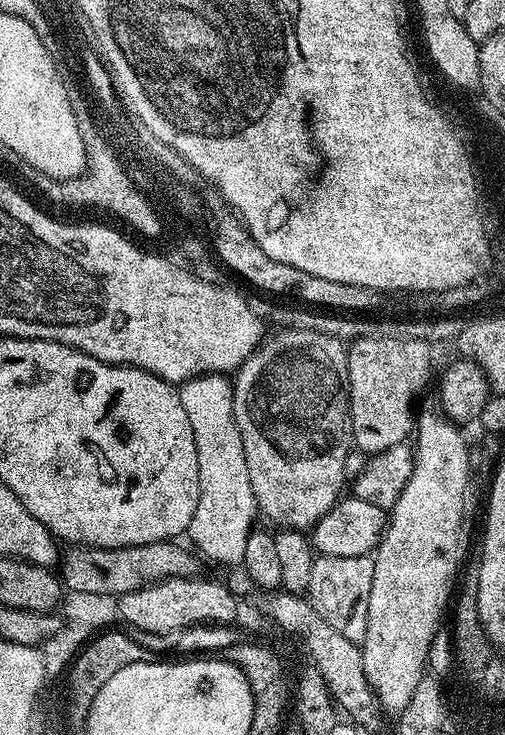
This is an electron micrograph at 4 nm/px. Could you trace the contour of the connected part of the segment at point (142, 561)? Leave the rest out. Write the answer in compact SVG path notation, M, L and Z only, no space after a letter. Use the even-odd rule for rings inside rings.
M163 540L153 544L126 546L125 548L72 546L67 549L68 552L63 557L58 572L62 577L63 587L69 593L82 591L119 598L130 594L130 590L138 590L148 584L156 584L159 580L192 576L195 573L196 564L188 557L189 549L187 547L185 547L186 549L179 548L178 545L179 543Z

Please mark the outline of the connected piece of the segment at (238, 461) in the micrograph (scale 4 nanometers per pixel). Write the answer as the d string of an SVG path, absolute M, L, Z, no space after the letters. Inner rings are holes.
M224 374L196 376L185 384L179 385L182 406L186 409L186 418L190 418L190 430L194 430L194 446L198 450L198 478L200 493L198 494L198 510L194 510L194 518L190 518L187 539L192 539L191 547L218 560L222 564L243 565L246 554L246 538L254 531L254 516L258 514L254 490L250 486L250 470L246 470L246 454L242 450L242 438L238 434L238 426L234 422L234 402L232 401L233 381Z

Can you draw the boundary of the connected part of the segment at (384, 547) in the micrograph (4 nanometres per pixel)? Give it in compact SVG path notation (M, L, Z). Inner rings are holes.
M440 414L426 417L421 424L419 421L418 427L414 432L414 441L416 440L416 444L414 443L414 459L412 461L410 482L406 482L406 486L402 490L398 502L390 509L390 515L387 517L386 527L384 529L384 537L380 539L380 545L377 546L374 553L374 582L370 586L370 610L368 611L368 621L366 622L366 638L364 639L360 652L362 666L365 667L366 678L369 680L374 694L380 700L381 709L388 711L389 708L392 714L399 714L403 710L406 702L410 702L410 697L414 694L414 690L418 690L418 682L425 679L426 672L424 672L424 667L428 664L428 651L431 650L432 643L436 640L436 631L440 628L440 619L443 618L444 611L447 608L449 611L450 601L454 596L454 585L457 583L458 573L462 568L462 529L465 527L464 495L468 492L468 476L470 476L470 469L468 467L470 444L469 441L464 441L464 436L460 432L463 431L457 425Z

